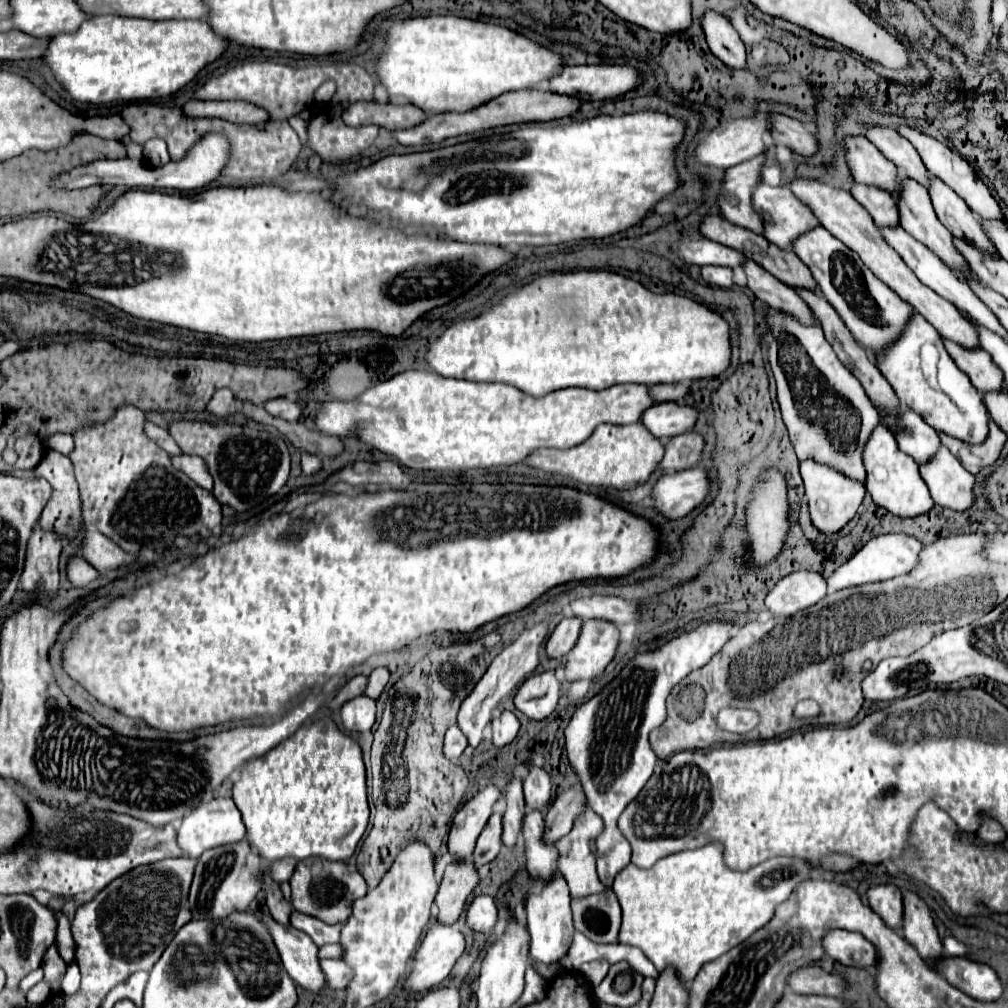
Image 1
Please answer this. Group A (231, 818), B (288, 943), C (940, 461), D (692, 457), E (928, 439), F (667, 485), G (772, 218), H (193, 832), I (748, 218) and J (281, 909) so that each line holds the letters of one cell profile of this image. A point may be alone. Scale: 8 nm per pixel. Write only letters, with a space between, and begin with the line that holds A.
A H
B
C
D
E
F
G
I
J

